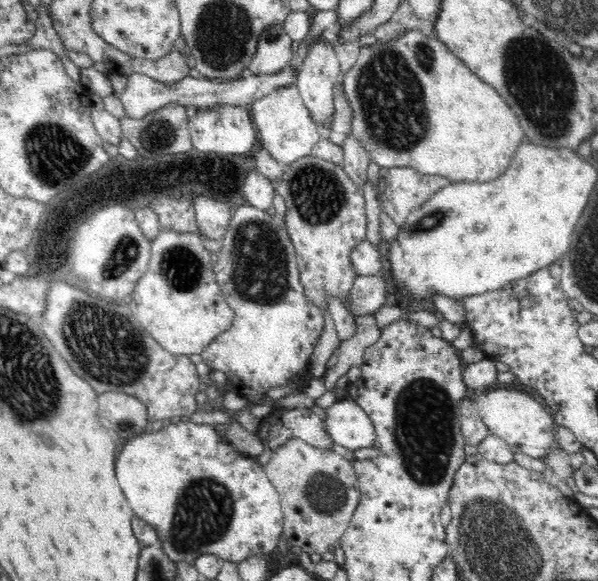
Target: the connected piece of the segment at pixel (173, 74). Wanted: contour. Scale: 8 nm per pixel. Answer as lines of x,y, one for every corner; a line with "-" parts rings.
173,47
172,52
168,52
167,56
160,58
158,62
140,62
138,66
132,66
132,73
148,74
156,81
174,84
186,78
190,69
187,60

